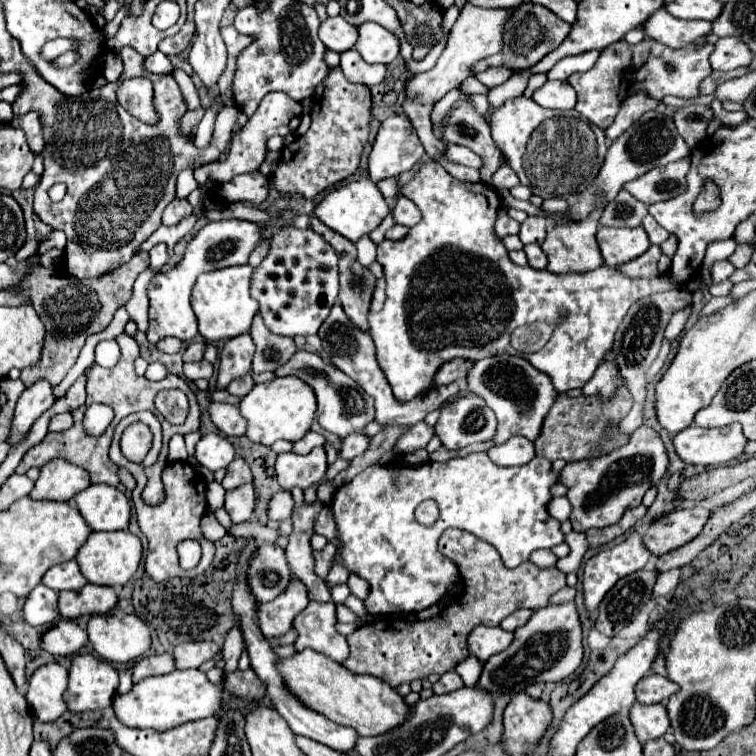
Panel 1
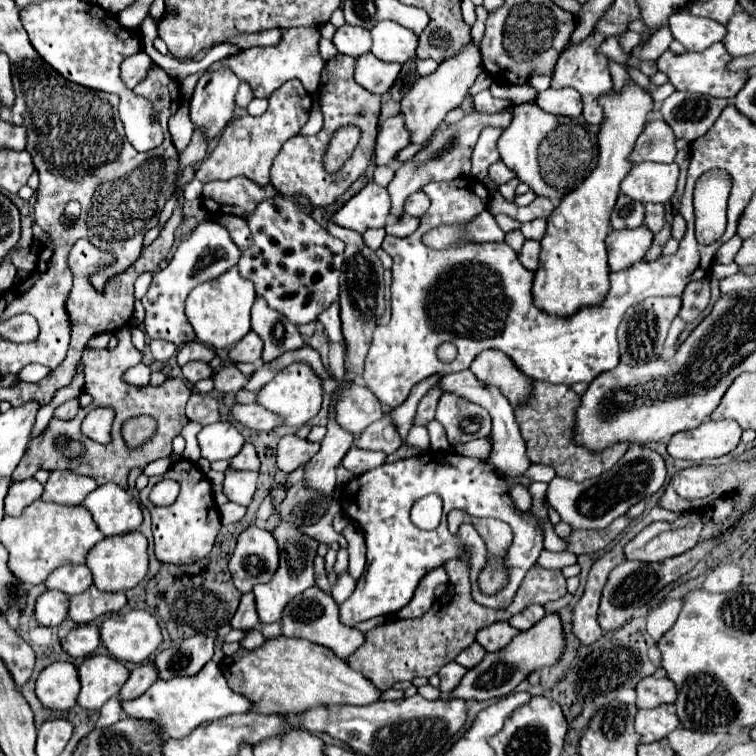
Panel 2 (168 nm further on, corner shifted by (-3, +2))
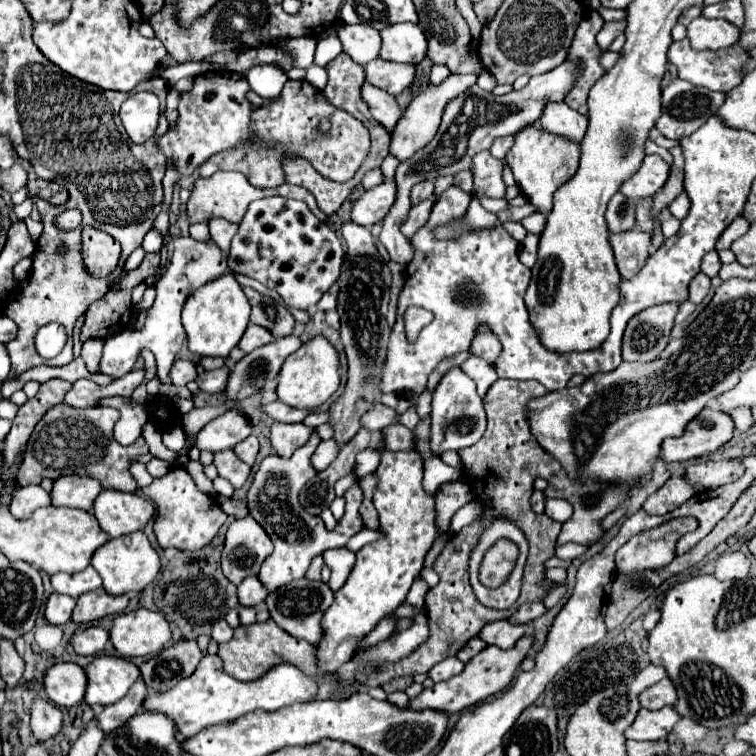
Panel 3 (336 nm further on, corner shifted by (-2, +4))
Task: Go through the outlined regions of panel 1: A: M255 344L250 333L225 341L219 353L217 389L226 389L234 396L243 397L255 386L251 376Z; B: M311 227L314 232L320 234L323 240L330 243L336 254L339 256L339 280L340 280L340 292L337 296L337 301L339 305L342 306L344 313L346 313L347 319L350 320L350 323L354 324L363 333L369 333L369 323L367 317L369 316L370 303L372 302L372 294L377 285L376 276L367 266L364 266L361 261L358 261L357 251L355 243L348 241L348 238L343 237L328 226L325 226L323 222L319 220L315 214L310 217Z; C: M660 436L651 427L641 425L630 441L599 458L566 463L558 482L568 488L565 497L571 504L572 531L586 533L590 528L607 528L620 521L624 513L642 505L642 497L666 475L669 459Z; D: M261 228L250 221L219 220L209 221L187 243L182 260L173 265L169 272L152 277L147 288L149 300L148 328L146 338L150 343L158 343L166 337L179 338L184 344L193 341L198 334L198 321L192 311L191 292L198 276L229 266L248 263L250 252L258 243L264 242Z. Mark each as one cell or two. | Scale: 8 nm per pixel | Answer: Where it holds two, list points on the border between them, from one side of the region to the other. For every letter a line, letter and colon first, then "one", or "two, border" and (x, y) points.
A: two, border (250, 374), (247, 373), (234, 378), (225, 388)
B: one
C: one
D: one

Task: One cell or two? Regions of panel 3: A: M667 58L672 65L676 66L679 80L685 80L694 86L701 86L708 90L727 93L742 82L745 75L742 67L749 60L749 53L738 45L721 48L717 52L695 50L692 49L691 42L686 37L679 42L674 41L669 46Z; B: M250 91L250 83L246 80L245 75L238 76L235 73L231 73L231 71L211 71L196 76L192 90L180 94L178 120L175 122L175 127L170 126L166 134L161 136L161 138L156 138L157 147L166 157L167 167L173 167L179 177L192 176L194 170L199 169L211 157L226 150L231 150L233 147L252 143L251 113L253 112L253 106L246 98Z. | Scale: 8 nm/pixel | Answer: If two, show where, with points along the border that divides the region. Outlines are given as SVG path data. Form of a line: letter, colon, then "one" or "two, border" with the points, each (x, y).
A: one
B: one

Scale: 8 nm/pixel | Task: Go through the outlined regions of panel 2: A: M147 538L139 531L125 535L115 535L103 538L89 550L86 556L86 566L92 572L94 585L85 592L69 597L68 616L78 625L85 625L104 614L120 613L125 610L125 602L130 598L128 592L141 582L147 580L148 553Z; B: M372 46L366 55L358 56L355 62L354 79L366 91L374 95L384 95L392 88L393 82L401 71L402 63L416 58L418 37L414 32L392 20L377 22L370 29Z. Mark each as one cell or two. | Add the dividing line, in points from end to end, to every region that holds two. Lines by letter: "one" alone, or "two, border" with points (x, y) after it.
A: two, border (93, 585), (103, 591), (123, 590), (127, 592)
B: two, border (369, 51), (379, 59), (401, 63)

